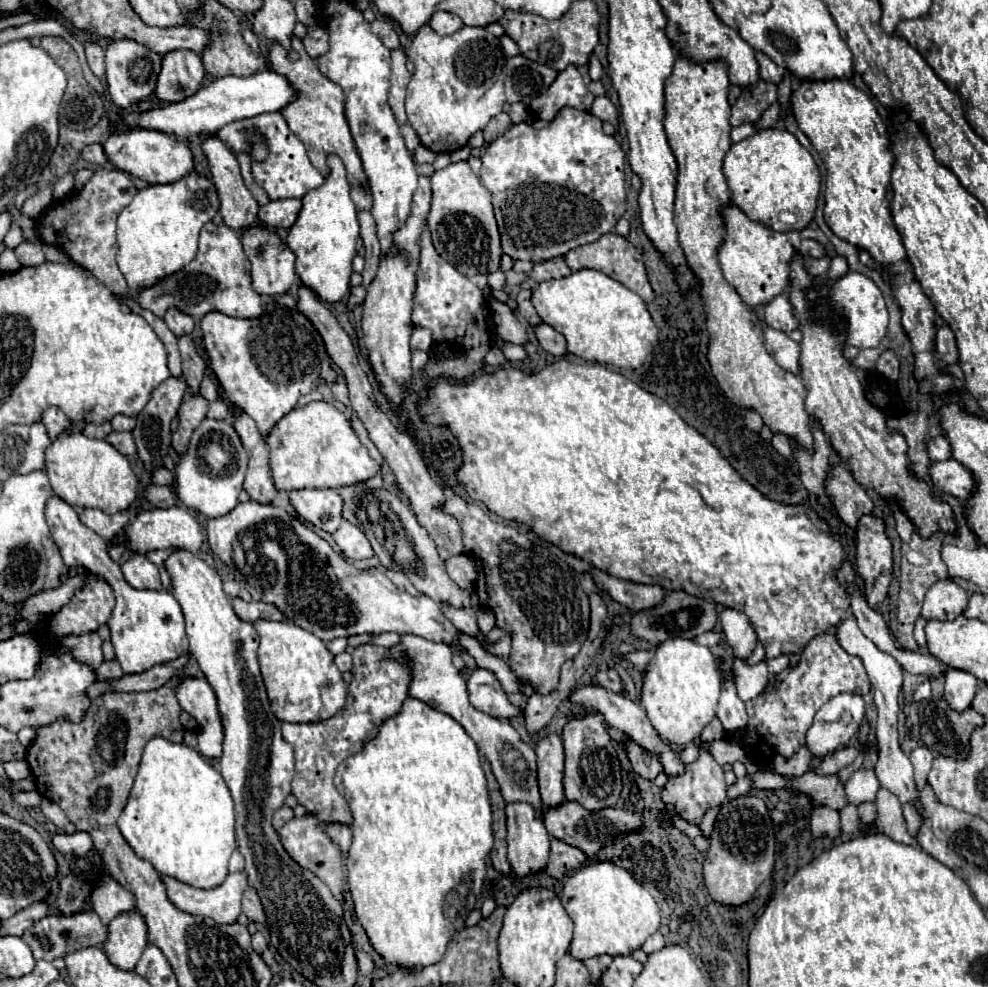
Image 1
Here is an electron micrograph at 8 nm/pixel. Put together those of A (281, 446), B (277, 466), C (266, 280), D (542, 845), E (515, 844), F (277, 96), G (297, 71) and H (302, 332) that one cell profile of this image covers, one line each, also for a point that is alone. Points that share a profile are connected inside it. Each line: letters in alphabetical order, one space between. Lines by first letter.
A B
C
D E
F
G
H

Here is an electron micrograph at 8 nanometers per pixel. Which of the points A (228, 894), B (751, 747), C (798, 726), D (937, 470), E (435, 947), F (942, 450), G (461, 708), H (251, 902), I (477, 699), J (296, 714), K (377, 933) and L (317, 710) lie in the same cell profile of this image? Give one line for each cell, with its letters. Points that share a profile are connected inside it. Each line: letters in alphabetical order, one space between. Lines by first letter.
A
B C
D
E K
F
G
H
I
J L

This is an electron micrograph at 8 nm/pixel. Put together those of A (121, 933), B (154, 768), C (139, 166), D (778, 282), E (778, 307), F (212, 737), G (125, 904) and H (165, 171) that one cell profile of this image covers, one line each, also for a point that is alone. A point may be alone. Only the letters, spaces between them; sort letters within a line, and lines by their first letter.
A
B
C H
D
E
F
G

